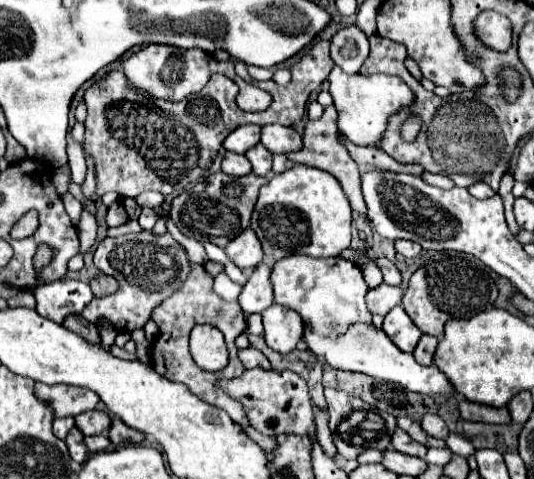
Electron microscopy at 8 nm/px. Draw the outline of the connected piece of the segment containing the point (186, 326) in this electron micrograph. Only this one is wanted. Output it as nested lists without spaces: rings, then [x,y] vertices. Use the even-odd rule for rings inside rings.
[[[191,263],[191,273],[187,277],[187,281],[183,283],[183,289],[179,289],[179,293],[173,293],[167,301],[163,301],[159,307],[155,307],[155,313],[151,313],[151,319],[157,323],[159,327],[159,335],[157,335],[157,341],[155,343],[161,343],[161,357],[165,357],[163,365],[165,365],[165,377],[171,379],[171,381],[179,381],[179,383],[185,383],[199,399],[211,403],[211,405],[217,405],[221,409],[225,409],[231,419],[235,423],[239,423],[245,433],[257,441],[265,451],[271,451],[277,447],[277,441],[273,437],[267,437],[267,435],[261,435],[257,429],[253,429],[245,417],[245,409],[243,405],[239,405],[239,401],[235,401],[233,397],[229,397],[227,393],[223,393],[223,389],[217,389],[217,381],[221,377],[241,377],[241,373],[245,371],[243,363],[239,361],[237,357],[237,345],[235,345],[235,337],[239,333],[245,331],[245,315],[243,315],[243,309],[239,307],[237,301],[223,301],[215,291],[213,291],[213,275],[209,275],[205,271],[203,265],[195,265]],[[201,323],[209,323],[209,325],[215,325],[217,329],[221,329],[221,333],[225,335],[225,341],[227,341],[227,347],[229,347],[229,365],[221,371],[215,371],[215,373],[209,373],[209,371],[201,371],[197,367],[197,363],[191,359],[191,353],[189,353],[189,333],[195,325],[201,325]]]

